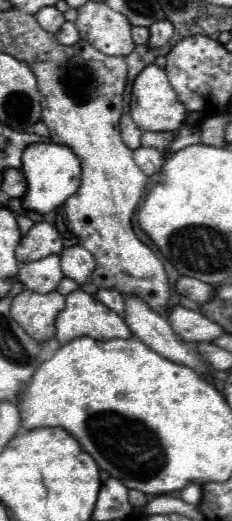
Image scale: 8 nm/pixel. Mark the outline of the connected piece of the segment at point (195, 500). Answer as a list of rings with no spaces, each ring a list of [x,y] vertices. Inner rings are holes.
[[[190,483],[188,487],[184,487],[184,489],[182,489],[180,499],[182,499],[184,503],[198,505],[198,503],[200,503],[200,499],[202,499],[202,487],[200,487],[200,485],[196,485],[196,483]]]

